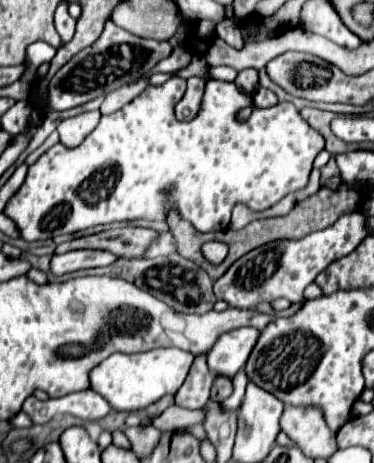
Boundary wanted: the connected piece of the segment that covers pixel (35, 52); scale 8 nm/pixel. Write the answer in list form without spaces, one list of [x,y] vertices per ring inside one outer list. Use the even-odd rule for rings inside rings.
[[[45,41],[33,43],[33,45],[27,49],[27,59],[25,59],[25,63],[27,63],[27,73],[25,73],[21,79],[31,81],[31,79],[35,77],[35,73],[37,73],[37,67],[39,67],[41,63],[45,63],[45,61],[51,61],[51,59],[55,57],[55,53],[57,53],[57,49],[51,47],[49,43],[45,43]]]

